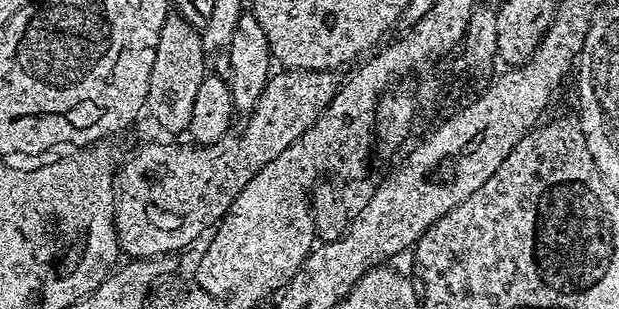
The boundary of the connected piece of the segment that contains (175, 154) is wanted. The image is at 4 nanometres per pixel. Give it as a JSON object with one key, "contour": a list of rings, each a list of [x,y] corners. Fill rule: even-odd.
{"contour":[[[283,69],[272,72],[265,83],[265,91],[257,99],[257,107],[246,114],[243,130],[239,134],[228,135],[212,145],[143,145],[127,162],[117,169],[115,186],[115,234],[119,240],[120,250],[128,258],[165,257],[178,254],[178,249],[191,245],[203,232],[219,224],[223,216],[231,212],[231,204],[241,195],[245,183],[265,167],[285,147],[289,147],[329,107],[331,100],[337,95],[341,84],[338,72],[309,71],[308,69]]]}

